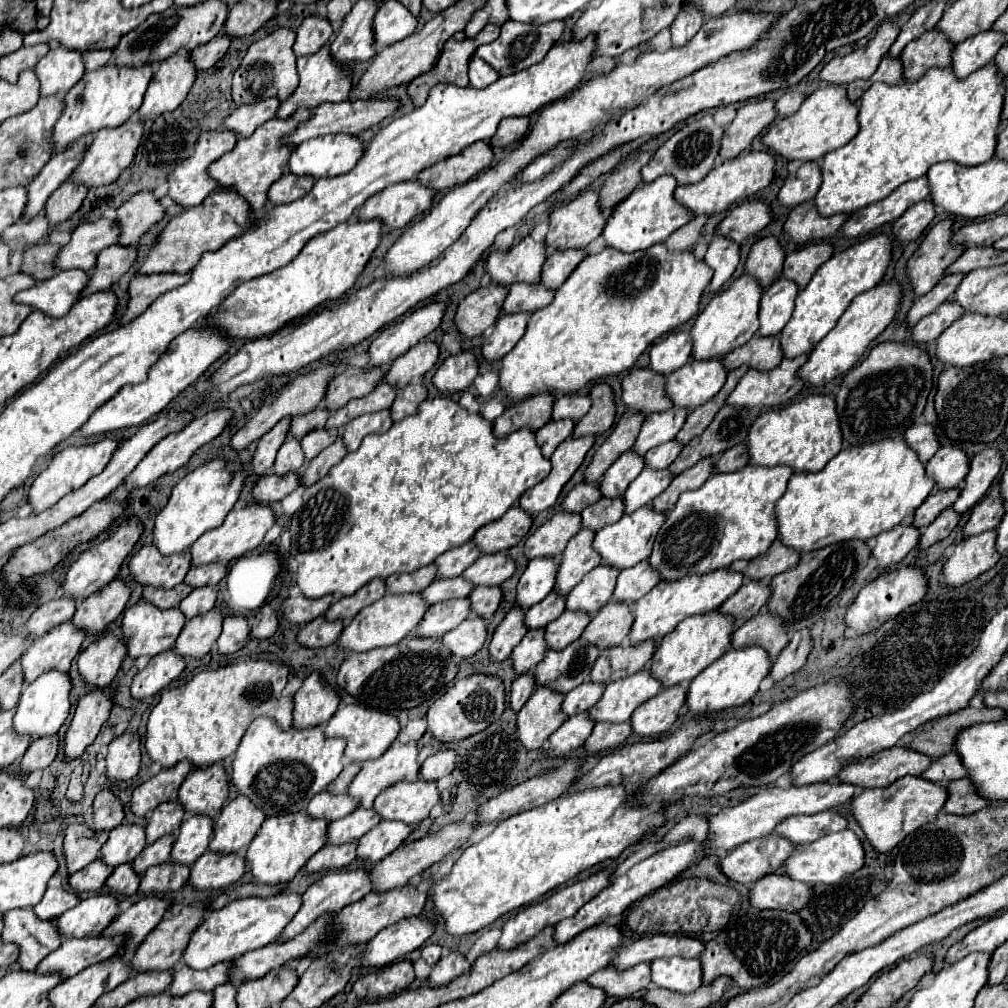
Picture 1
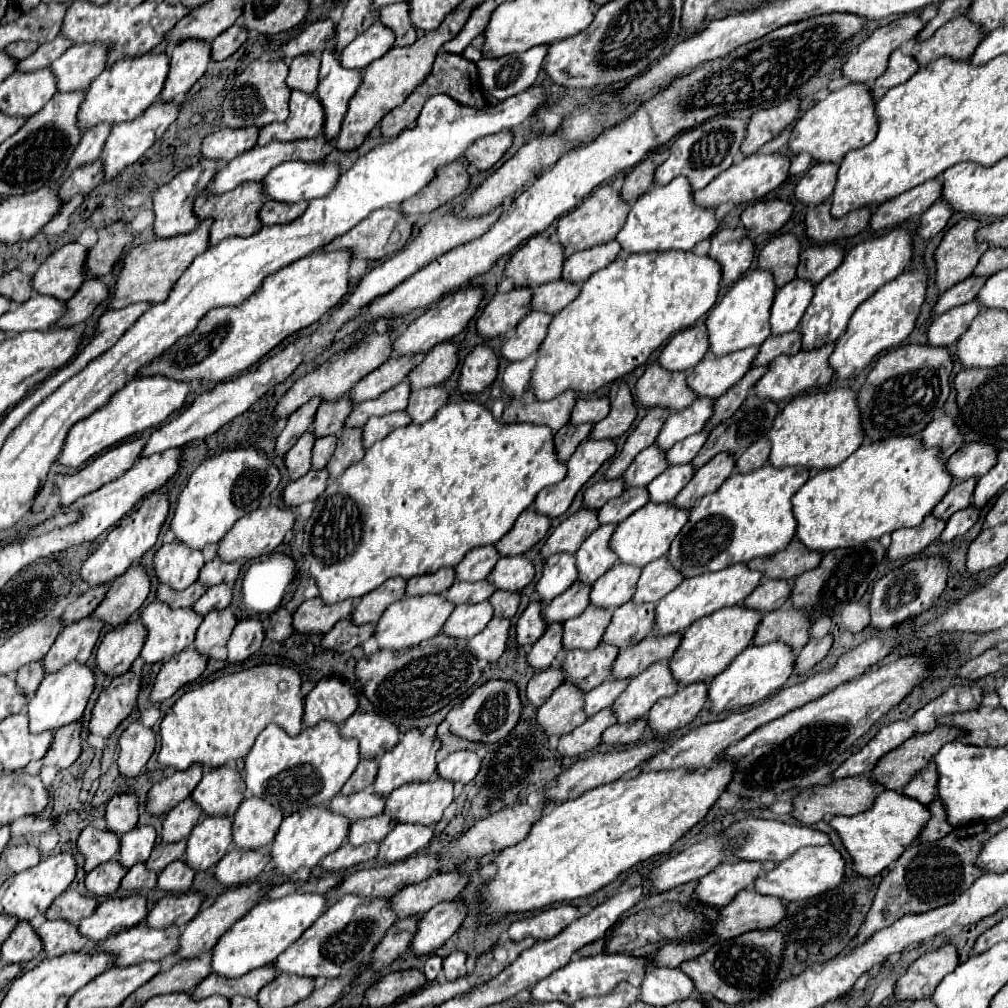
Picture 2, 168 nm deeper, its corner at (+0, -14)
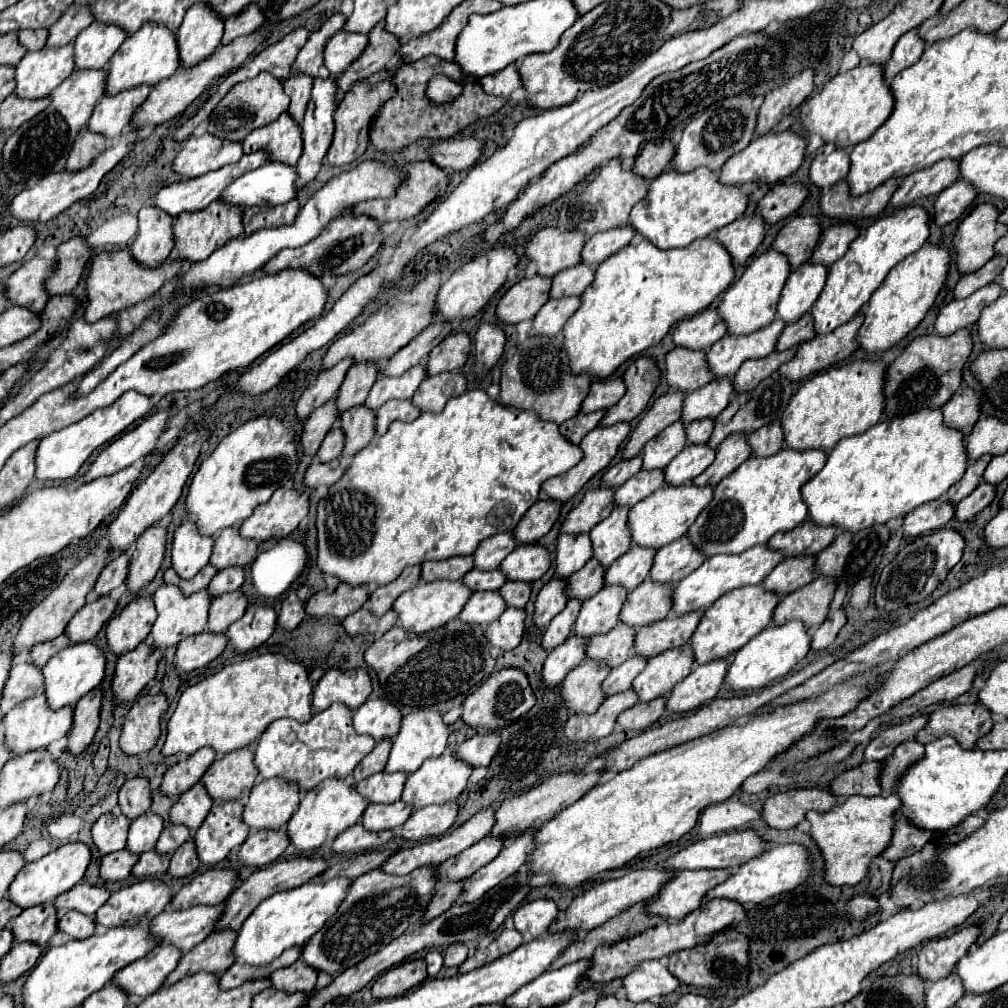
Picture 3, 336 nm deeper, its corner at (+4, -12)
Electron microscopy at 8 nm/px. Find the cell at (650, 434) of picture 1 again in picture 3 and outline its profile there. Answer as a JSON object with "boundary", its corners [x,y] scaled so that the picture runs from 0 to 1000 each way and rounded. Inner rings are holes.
{"boundary":[[[720,374],[720,378],[704,378],[700,384],[690,386],[688,390],[683,390],[679,394],[677,414],[675,418],[679,422],[690,418],[690,416],[702,416],[710,414],[728,392],[726,374]]]}

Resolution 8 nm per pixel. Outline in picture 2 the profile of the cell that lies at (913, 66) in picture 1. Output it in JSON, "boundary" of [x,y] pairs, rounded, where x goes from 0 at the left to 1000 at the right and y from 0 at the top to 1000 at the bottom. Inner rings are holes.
{"boundary":[[[954,15],[935,25],[923,39],[909,41],[905,47],[905,57],[913,63],[913,66],[919,66],[919,63],[935,55],[942,55],[946,59],[960,59],[974,37],[974,27],[964,23],[960,15]]]}

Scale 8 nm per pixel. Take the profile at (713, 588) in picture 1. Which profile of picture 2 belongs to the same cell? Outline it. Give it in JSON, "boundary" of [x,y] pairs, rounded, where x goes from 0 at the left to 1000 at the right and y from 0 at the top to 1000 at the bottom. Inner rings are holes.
{"boundary":[[[730,559],[728,563],[720,563],[716,566],[692,570],[688,574],[679,574],[669,586],[665,586],[659,594],[653,596],[653,600],[651,600],[651,628],[653,630],[677,628],[694,612],[700,612],[716,602],[732,600],[750,584],[750,580],[754,578],[756,572],[758,572],[756,568],[742,564],[742,561]]]}

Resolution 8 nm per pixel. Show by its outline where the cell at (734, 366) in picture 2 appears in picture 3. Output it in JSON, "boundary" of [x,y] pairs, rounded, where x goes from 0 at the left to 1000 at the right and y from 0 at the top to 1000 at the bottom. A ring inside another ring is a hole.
{"boundary":[[[768,318],[756,330],[744,330],[744,334],[716,334],[710,338],[702,350],[702,366],[708,376],[724,374],[732,368],[732,364],[742,356],[756,356],[764,348],[768,348],[768,340],[778,326],[778,318]]]}

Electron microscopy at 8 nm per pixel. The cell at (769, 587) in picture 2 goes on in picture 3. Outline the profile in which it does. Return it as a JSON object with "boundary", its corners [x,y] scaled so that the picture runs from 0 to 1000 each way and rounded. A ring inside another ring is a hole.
{"boundary":[[[782,553],[770,561],[770,564],[756,576],[760,586],[766,586],[774,592],[798,582],[810,572],[808,553]]]}

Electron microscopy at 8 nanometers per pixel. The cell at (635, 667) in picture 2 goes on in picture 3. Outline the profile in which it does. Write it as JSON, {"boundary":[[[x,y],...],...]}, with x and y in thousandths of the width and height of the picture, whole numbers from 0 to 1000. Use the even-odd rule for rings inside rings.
{"boundary":[[[683,608],[681,612],[661,612],[651,616],[649,620],[631,624],[629,634],[629,648],[635,652],[649,652],[663,644],[673,644],[683,638],[685,630],[688,628],[696,608]]]}

